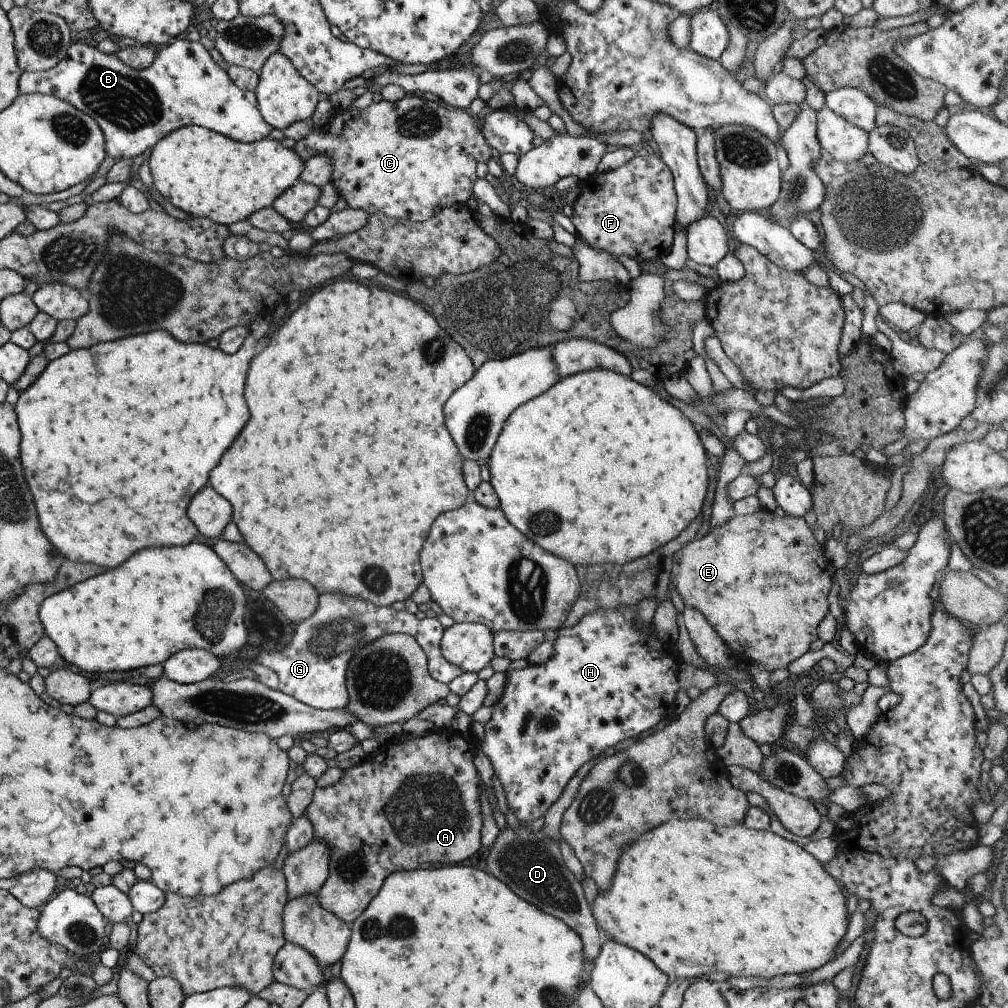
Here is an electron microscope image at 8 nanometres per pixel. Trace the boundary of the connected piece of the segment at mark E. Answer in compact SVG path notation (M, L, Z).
M759 509L757 512L746 515L735 515L725 525L718 530L711 530L699 540L693 540L683 545L677 552L674 552L672 567L670 568L669 587L673 587L681 596L685 605L699 609L701 614L711 623L711 626L717 631L717 634L723 639L723 642L729 647L730 655L739 666L745 662L757 662L764 666L769 672L776 668L787 668L790 662L799 658L808 651L811 641L818 638L816 628L823 620L824 615L828 613L829 602L828 594L832 585L832 577L836 569L828 562L823 554L823 545L818 543L810 526L803 517L792 517L789 515L775 516L773 511Z

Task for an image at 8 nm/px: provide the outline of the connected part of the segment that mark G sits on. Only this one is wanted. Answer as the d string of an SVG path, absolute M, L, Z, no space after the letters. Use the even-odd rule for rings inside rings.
M323 593L318 594L317 612L295 623L294 634L287 647L282 652L259 654L253 663L273 670L278 676L280 691L301 704L319 710L343 709L348 703L344 671L349 659L355 656L359 648L384 634L403 633L412 636L423 649L429 674L436 681L447 684L457 678L463 673L462 670L447 662L440 651L443 631L437 617L418 620L414 614L395 611L390 606L375 606L362 598Z

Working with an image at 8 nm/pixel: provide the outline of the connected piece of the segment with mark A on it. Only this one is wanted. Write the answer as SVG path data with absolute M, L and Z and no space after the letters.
M451 728L438 729L420 738L412 736L399 736L387 741L380 750L356 766L351 766L342 771L342 775L337 782L326 787L316 786L312 794L311 802L303 811L303 815L312 824L313 839L323 841L329 849L328 875L325 882L316 892L318 903L327 912L334 914L345 924L352 923L367 908L371 899L382 885L383 879L395 871L413 870L421 862L431 862L431 864L459 864L467 860L473 852L477 852L480 843L480 828L482 827L481 815L478 810L478 775L473 765L473 754L467 749L465 738Z

